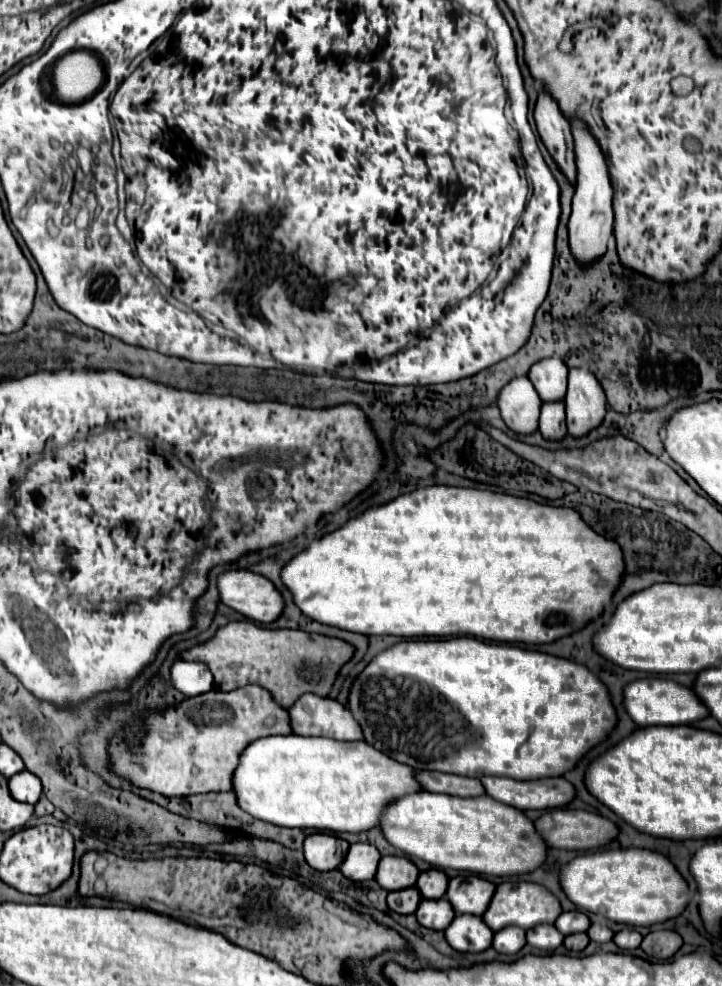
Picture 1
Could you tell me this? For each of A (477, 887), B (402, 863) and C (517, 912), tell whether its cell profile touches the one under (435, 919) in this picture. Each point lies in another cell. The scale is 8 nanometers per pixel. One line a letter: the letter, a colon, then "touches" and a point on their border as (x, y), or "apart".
A: touches (451, 905)
B: apart
C: apart

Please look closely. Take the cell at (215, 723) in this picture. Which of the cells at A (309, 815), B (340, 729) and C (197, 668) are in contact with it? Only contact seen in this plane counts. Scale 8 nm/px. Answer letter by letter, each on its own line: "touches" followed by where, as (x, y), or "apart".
A: touches (247, 746)
B: touches (290, 721)
C: touches (200, 693)

